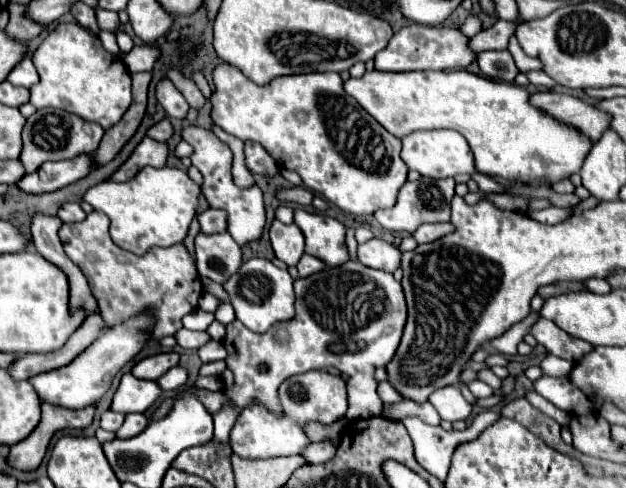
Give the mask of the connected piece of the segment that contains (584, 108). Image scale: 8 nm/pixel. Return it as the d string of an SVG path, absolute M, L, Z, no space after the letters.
M545 91L545 93L533 93L529 97L529 103L555 121L569 125L589 137L593 143L601 137L603 129L609 129L607 115L603 111L595 109L589 103L583 103L581 99L567 95L567 93L555 93L555 91Z

